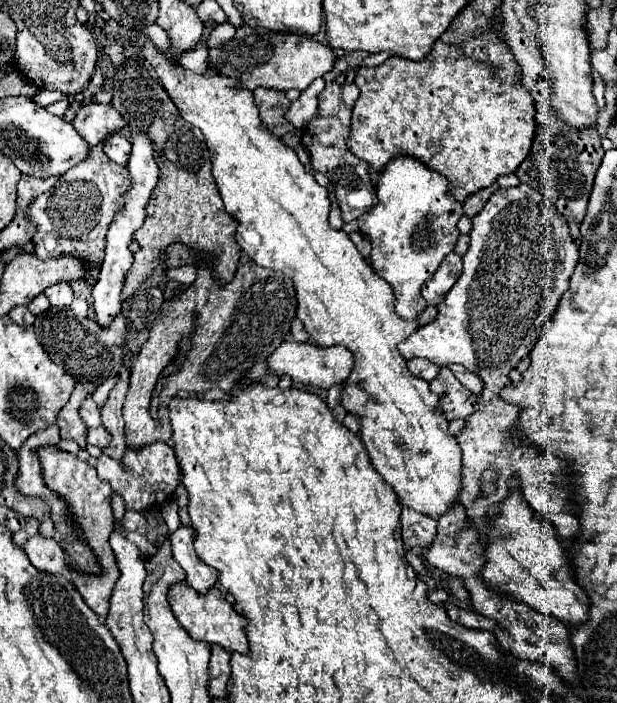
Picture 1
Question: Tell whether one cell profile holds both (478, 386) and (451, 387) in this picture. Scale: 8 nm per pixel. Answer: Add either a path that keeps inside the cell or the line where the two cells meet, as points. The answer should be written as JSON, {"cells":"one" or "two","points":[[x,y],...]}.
{"cells":"two","points":[[447,365],[447,367],[454,373],[454,376],[468,390],[470,390],[471,393],[476,394],[477,397]]}

